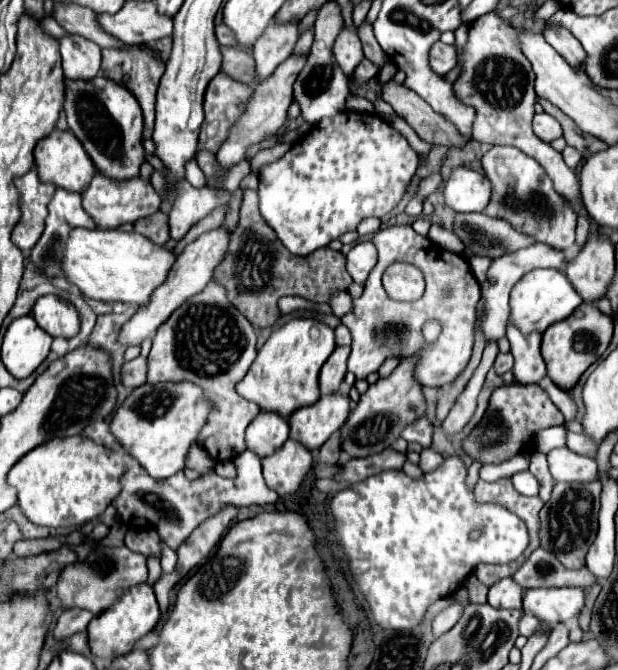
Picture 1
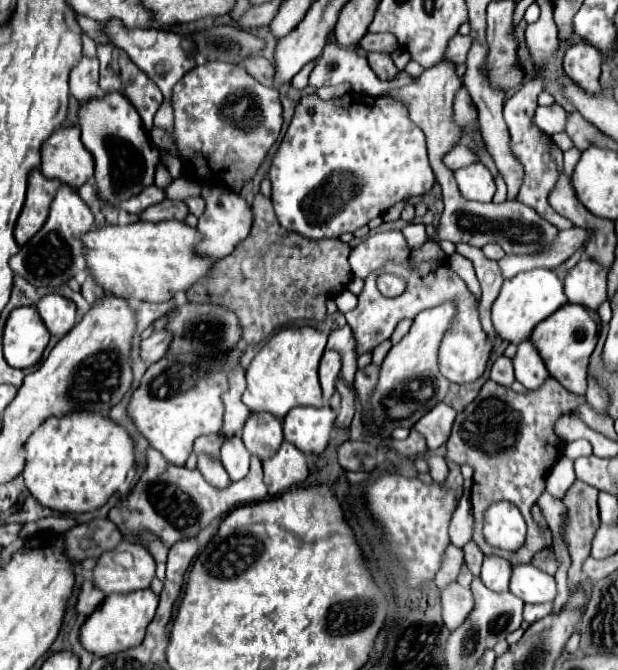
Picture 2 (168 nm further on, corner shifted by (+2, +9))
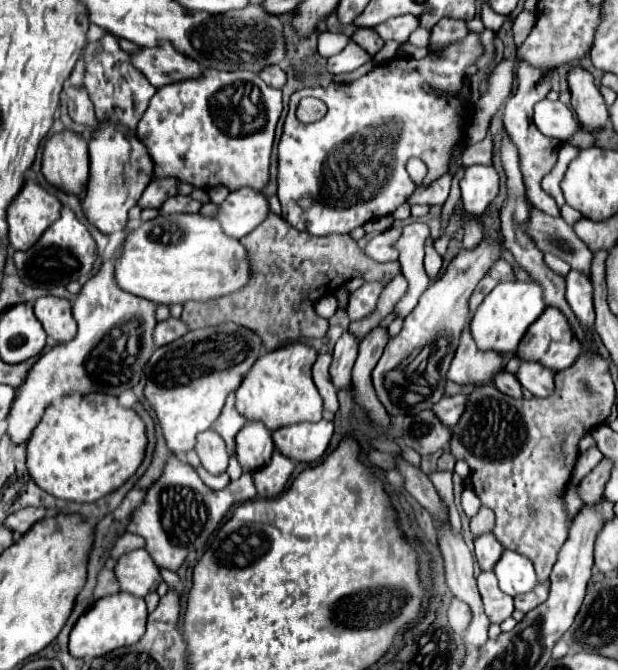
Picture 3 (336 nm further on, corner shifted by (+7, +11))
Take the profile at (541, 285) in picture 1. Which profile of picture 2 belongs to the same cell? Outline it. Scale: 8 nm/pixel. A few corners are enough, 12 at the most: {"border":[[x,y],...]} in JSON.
{"border":[[552,269],[504,281],[492,307],[502,339],[520,343],[566,303]]}

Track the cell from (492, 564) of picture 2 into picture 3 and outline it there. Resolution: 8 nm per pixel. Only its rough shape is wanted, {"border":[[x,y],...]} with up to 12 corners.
{"border":[[491,531],[475,537],[483,571],[499,561],[503,545]]}

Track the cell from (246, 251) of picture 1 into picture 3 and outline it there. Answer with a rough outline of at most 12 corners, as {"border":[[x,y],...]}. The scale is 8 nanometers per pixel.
{"border":[[275,213],[241,239],[253,277],[189,301],[189,329],[237,321],[275,351],[323,339],[313,307],[353,277],[389,283],[349,235]]}

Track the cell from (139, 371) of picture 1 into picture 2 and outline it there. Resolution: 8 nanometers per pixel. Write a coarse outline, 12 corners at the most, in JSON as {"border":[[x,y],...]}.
{"border":[[164,329],[140,343],[140,359],[150,367],[164,357],[170,335]]}

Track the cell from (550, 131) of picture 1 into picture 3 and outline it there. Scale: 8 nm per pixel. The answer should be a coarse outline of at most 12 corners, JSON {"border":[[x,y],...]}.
{"border":[[539,101],[533,121],[543,135],[571,139],[573,111],[561,101]]}

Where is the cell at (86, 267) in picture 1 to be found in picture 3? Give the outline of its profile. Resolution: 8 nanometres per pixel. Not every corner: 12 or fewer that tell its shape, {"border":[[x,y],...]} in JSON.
{"border":[[201,213],[125,235],[121,289],[153,303],[247,285],[247,249]]}

